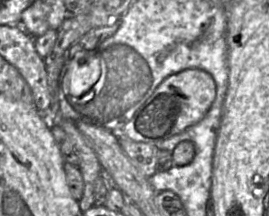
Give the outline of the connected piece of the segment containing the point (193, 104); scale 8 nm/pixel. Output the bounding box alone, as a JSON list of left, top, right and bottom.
[120,69,216,145]

